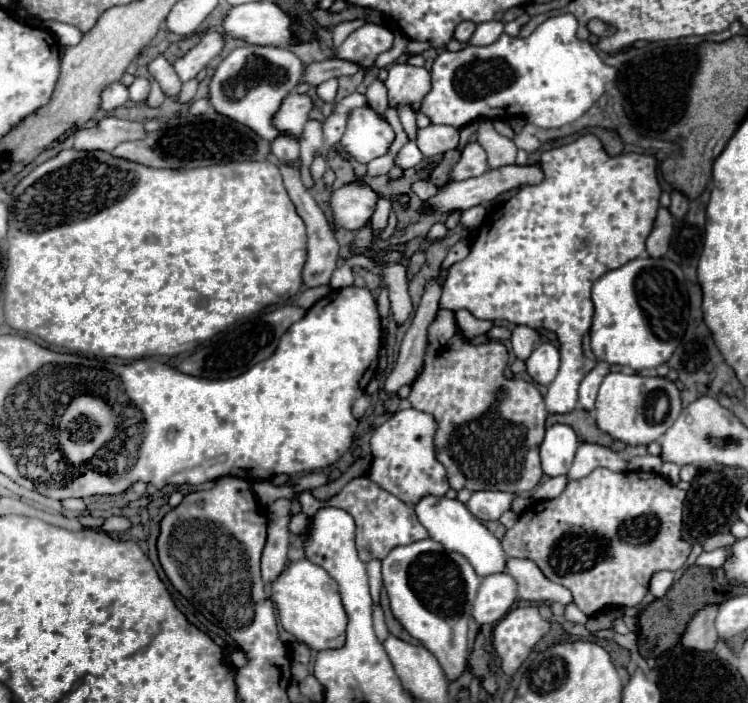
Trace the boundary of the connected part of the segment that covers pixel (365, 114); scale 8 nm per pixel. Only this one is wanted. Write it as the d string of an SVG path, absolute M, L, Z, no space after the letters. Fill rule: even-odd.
M362 106L348 114L348 124L340 140L340 148L356 162L368 164L370 160L384 156L392 142L392 126L382 120L370 106Z

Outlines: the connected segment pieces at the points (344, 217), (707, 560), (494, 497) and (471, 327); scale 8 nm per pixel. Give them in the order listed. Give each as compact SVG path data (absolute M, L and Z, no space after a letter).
M360 182L334 190L328 202L332 208L334 224L346 230L360 230L374 214L376 200L378 194Z
M718 548L718 550L714 550L714 552L702 552L700 558L696 560L696 564L700 564L700 566L710 566L710 568L722 568L728 558L730 558L730 550Z
M474 492L468 502L468 510L478 520L498 520L506 510L510 510L516 496L518 494L510 492Z
M458 310L456 312L456 322L458 322L458 326L460 326L460 330L462 330L462 334L466 338L474 338L478 334L486 334L494 326L494 322L490 322L490 320L478 320L476 316L472 316L466 310Z

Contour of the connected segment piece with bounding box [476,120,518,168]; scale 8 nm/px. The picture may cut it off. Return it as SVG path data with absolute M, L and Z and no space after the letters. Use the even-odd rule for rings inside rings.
M482 120L478 124L476 136L478 136L478 144L482 144L482 148L486 150L488 168L502 168L502 166L514 164L518 148L510 138L494 130L492 120Z

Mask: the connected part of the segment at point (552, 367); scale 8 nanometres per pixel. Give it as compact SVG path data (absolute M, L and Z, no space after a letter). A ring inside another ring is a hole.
M540 344L526 360L528 374L538 384L550 384L560 368L560 352L554 344Z

